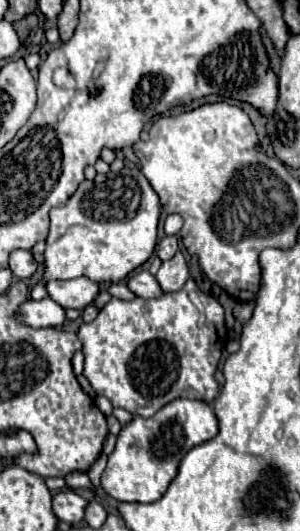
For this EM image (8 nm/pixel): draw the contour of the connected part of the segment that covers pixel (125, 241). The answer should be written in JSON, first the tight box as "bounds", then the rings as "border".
{"bounds":[45,166,161,282],"border":[[[125,166],[119,174],[101,174],[95,178],[93,188],[85,192],[85,184],[69,198],[65,206],[51,210],[51,230],[47,236],[45,250],[45,282],[47,280],[69,280],[85,276],[93,282],[119,282],[129,272],[139,268],[155,250],[157,224],[161,204],[155,196],[147,178],[133,166]]]}

